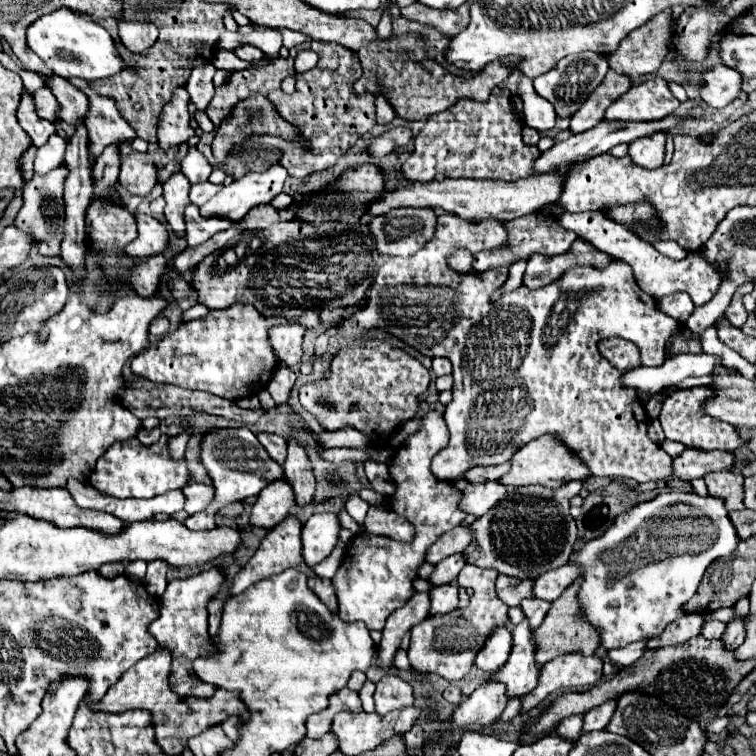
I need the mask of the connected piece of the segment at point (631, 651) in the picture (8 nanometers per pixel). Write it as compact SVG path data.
M640 640L640 642L634 642L634 644L628 644L628 646L624 646L624 648L615 648L608 652L608 656L610 656L610 660L612 662L616 662L618 666L630 666L630 664L634 664L642 654L644 654L644 650L646 650L646 642L648 640Z

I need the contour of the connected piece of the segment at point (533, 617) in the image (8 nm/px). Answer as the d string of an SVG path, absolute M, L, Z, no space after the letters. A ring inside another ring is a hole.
M526 598L526 600L522 600L520 606L522 606L524 614L528 616L532 628L538 628L550 610L550 602L540 600L540 598Z

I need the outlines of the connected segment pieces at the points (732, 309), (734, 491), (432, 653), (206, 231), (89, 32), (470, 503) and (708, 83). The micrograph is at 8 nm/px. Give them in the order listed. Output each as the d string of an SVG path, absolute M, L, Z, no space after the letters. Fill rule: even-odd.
M744 284L742 288L738 288L738 292L734 294L734 300L732 300L724 313L730 324L736 326L736 328L744 326L744 322L746 322L749 316L749 313L740 300L742 300L742 296L744 296L746 292L750 292L750 290L752 290L752 284Z
M722 470L722 472L710 472L704 476L710 496L718 496L726 500L726 508L732 510L744 510L744 490L742 480L744 476L740 472Z
M466 564L466 568L462 568L458 574L458 584L470 586L474 590L470 606L464 610L456 608L450 614L434 614L410 630L412 640L408 658L416 672L432 672L446 680L460 680L470 672L478 650L490 638L490 630L494 632L498 626L510 626L508 606L502 604L502 600L496 596L496 578L498 572L494 572L494 568L478 568L474 564ZM502 606L506 608L502 610Z
M188 204L186 206L184 218L186 218L188 246L198 246L198 244L206 242L210 236L214 236L216 232L226 230L232 224L226 218L204 218L196 204Z
M64 6L32 22L26 30L26 40L30 50L36 52L44 64L62 78L78 76L84 80L96 80L108 74L118 74L124 68L112 36L100 24L86 22L78 12Z
M488 480L482 484L470 484L464 490L464 498L462 498L462 508L468 514L474 516L482 516L486 514L488 508L492 508L498 500L502 500L502 496L508 492L508 486L504 486L498 480Z
M716 66L714 70L704 72L704 86L700 92L708 106L724 108L742 92L742 76L728 66Z

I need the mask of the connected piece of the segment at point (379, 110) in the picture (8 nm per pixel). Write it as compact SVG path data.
M380 94L380 100L376 100L376 120L378 124L390 124L394 120L394 108L388 102L388 98L384 94Z

